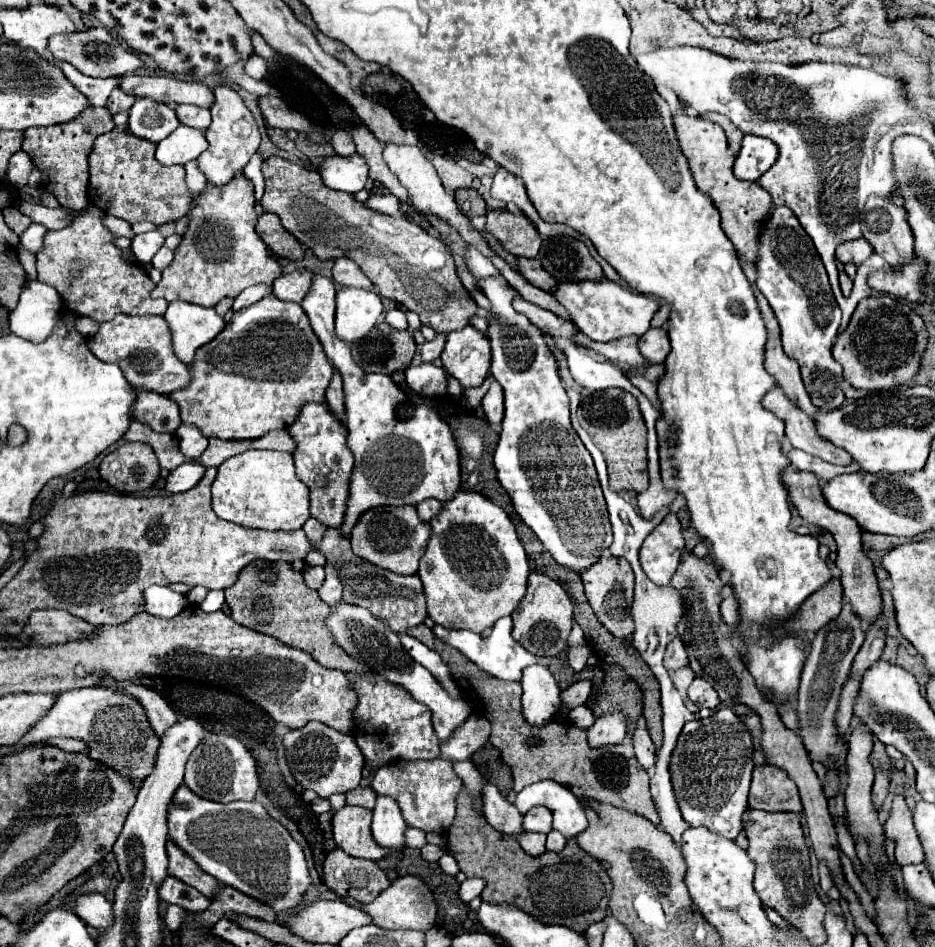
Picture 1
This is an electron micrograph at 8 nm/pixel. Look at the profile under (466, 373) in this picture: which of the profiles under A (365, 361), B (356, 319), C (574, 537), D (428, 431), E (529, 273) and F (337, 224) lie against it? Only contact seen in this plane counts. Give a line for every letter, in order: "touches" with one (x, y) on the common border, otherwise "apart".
A: apart
B: apart
C: touches (491, 353)
D: apart
E: apart
F: touches (458, 329)

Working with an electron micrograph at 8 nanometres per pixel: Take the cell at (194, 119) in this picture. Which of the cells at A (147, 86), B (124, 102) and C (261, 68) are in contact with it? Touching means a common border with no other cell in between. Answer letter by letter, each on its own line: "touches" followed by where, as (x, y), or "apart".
A: touches (193, 105)
B: apart
C: apart

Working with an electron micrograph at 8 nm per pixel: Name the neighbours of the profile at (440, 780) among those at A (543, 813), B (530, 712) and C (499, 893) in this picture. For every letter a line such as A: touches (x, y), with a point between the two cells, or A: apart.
A: apart
B: apart
C: touches (455, 810)

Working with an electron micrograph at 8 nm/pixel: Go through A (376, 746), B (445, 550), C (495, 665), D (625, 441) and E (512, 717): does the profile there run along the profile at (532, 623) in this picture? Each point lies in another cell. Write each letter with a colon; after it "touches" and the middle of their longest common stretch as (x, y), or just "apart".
A: apart
B: touches (524, 595)
C: touches (521, 644)
D: apart
E: apart

